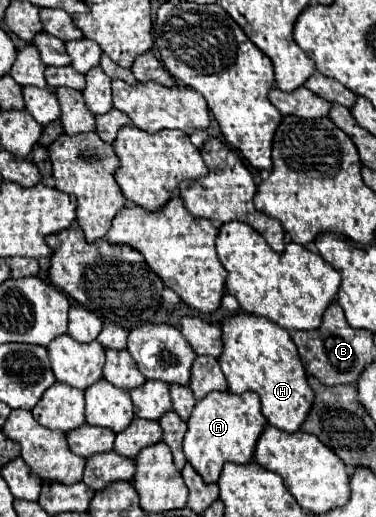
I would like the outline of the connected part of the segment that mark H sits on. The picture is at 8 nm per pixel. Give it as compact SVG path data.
M238 313L224 319L222 339L224 351L218 363L226 375L228 389L236 395L246 391L258 393L262 399L262 415L270 425L286 433L300 431L300 425L306 421L312 409L314 391L308 385L304 363L298 357L298 349L292 343L290 333L266 317Z

